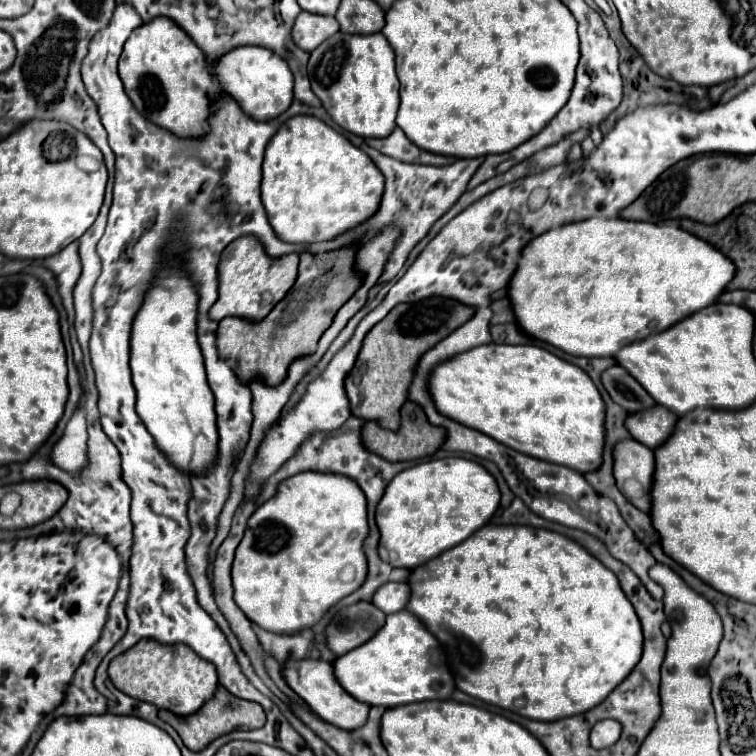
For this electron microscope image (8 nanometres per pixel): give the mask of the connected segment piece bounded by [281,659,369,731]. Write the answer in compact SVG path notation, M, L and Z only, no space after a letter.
M289 659L283 669L281 669L283 679L287 681L287 685L327 723L345 729L345 731L353 731L357 727L361 727L367 721L369 715L369 705L359 703L357 699L353 699L335 679L333 675L333 667L327 661L319 661L319 659Z

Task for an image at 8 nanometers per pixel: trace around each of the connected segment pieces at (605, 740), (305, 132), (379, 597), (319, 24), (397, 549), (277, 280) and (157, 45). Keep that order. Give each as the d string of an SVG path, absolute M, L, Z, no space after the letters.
M605 719L595 725L591 735L591 745L595 749L607 749L619 739L619 735L621 735L621 723L613 719Z
M311 115L289 117L265 149L261 201L275 233L287 243L333 239L379 209L383 175L367 153Z
M385 583L383 587L379 587L379 591L375 591L371 599L371 603L375 603L375 607L379 607L387 615L405 609L407 601L409 601L407 583Z
M301 11L293 27L293 41L303 51L313 51L317 45L321 45L337 31L339 31L339 23L335 17Z
M449 457L449 459L435 459L427 463L419 463L415 467L409 467L395 475L391 483L387 485L387 491L383 493L383 499L377 503L375 509L375 523L379 527L379 557L391 567L403 567L413 569L435 555L441 555L443 551L455 547L469 535L473 535L479 527L489 523L493 513L499 507L499 487L495 479L475 461L467 461L461 457Z
M243 235L235 241L231 241L219 263L219 299L211 307L209 317L213 321L221 321L223 317L243 317L251 321L261 321L283 297L285 293L293 287L297 279L297 265L299 265L299 255L297 259L293 255L289 257L279 257L273 259L265 253L263 243L257 237Z
M157 17L131 33L119 59L119 77L135 109L177 137L203 137L207 117L221 95L235 99L259 121L281 115L293 101L293 75L271 49L243 45L231 49L229 59L207 61L193 39L167 17Z

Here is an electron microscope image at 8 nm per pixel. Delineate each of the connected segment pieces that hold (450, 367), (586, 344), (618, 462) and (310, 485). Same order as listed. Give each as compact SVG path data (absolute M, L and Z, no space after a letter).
M497 343L473 347L471 351L457 355L457 359L445 359L439 363L439 367L433 367L429 385L431 399L435 399L435 407L439 407L443 415L455 419L457 423L461 421L463 425L477 429L519 453L565 465L579 473L589 473L601 463L605 439L605 405L597 387L583 369L555 357L541 347Z
M595 217L595 219L557 227L555 231L547 231L535 239L531 239L531 243L527 243L527 247L523 247L519 267L515 269L515 275L511 277L511 283L507 285L507 295L509 295L511 307L513 307L513 315L515 315L517 325L529 337L551 343L553 347L557 347L569 355L577 355L577 357L613 357L621 347L633 343L633 341L645 339L653 331L663 331L663 329L675 325L677 321L681 321L683 317L691 315L697 309L713 305L717 301L717 297L723 293L725 285L733 279L733 275L735 275L735 265L731 263L731 259L725 259L725 255L721 255L721 251L717 251L715 247L707 245L707 241L703 241L679 227L653 225L653 223L645 223L645 221Z
M621 439L613 451L613 475L619 491L627 495L627 501L649 511L649 489L653 483L655 457L649 447L635 439Z
M299 473L285 479L277 495L265 501L251 517L245 535L235 549L233 587L237 607L259 627L273 633L295 633L317 623L327 607L347 597L363 585L367 575L367 559L363 553L363 539L367 527L367 501L363 491L351 479L331 473Z

